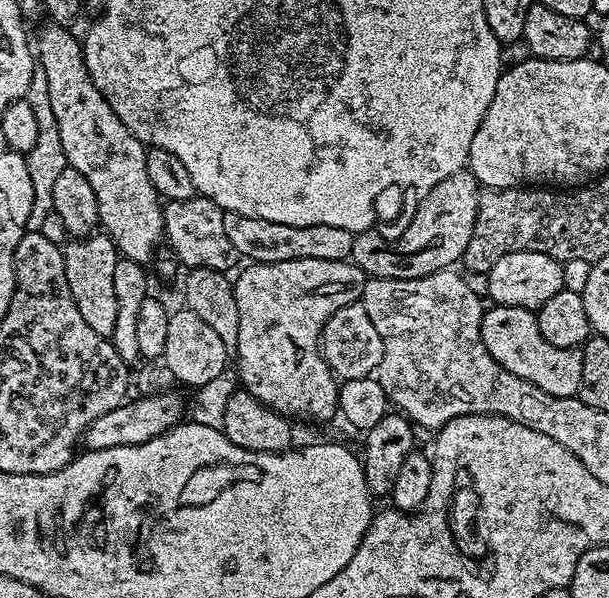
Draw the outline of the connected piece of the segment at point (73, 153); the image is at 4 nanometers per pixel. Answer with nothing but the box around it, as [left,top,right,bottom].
[34,22,164,264]

